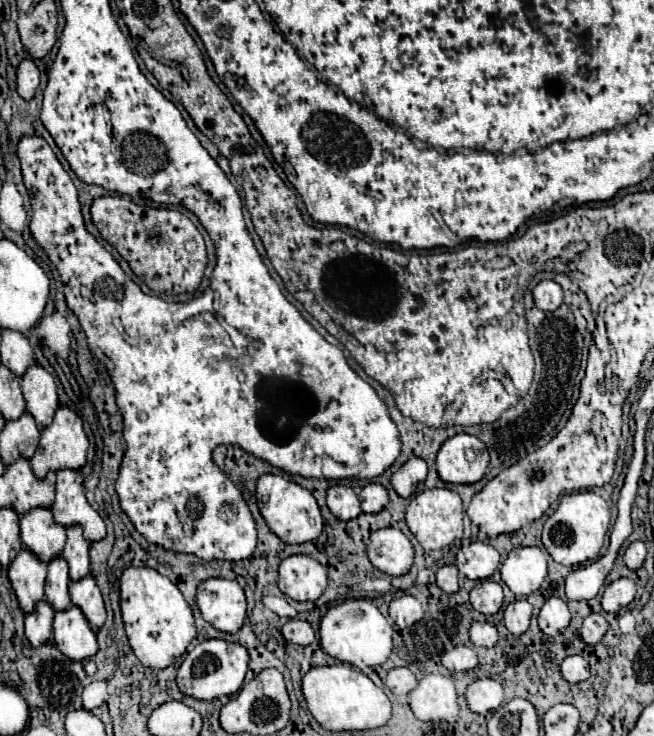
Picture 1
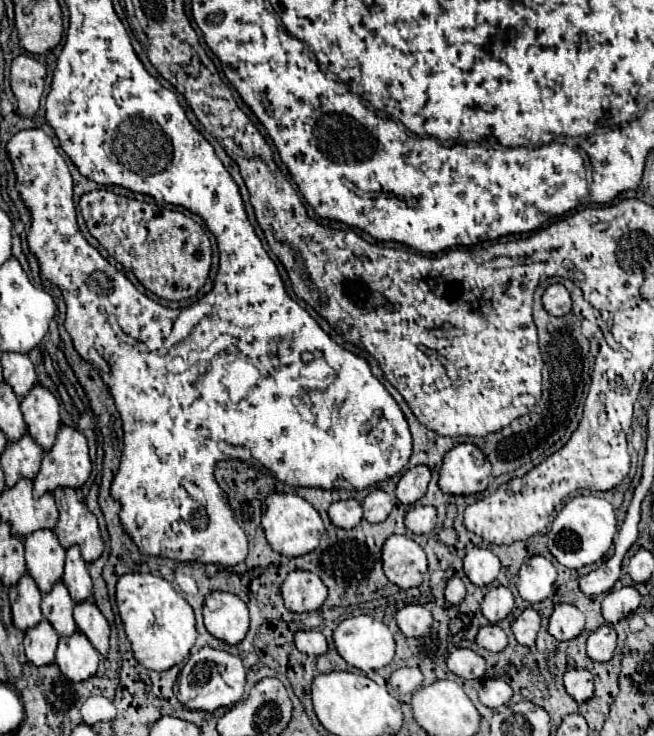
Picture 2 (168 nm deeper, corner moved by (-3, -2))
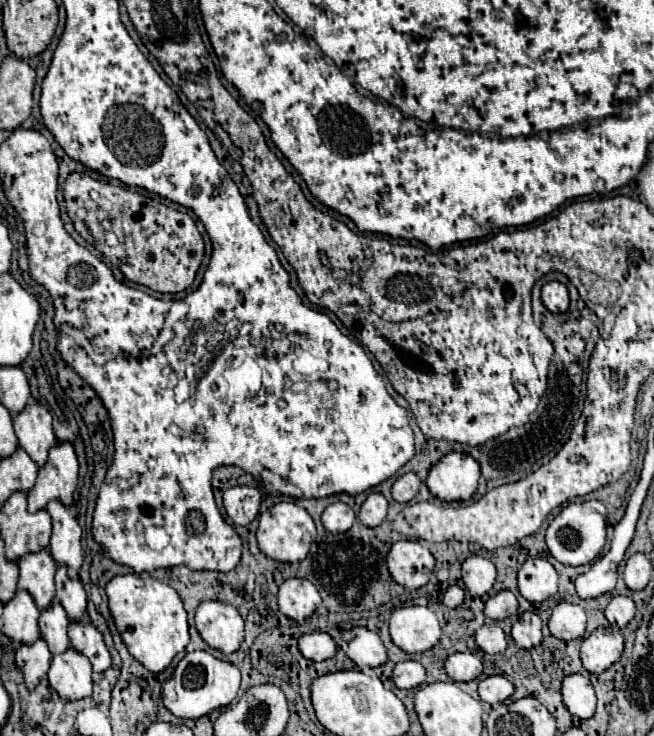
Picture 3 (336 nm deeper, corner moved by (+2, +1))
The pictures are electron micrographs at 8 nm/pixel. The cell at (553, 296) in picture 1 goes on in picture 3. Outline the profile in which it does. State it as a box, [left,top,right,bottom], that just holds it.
[542,281,570,313]

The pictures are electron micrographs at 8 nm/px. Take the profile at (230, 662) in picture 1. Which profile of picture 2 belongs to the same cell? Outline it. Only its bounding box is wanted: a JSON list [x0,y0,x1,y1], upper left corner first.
[177,648,245,712]

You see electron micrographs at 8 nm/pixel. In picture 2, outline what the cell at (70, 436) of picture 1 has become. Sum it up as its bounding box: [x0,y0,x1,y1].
[33,426,91,498]

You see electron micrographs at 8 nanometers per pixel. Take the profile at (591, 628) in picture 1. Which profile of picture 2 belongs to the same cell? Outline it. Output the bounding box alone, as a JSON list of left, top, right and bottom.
[587,624,617,662]

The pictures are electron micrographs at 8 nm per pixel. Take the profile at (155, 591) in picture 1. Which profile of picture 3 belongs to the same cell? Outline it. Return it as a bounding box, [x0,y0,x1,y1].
[106,575,190,673]

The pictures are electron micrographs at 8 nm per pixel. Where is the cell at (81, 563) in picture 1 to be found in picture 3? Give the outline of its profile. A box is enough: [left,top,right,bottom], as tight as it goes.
[56,565,86,619]

